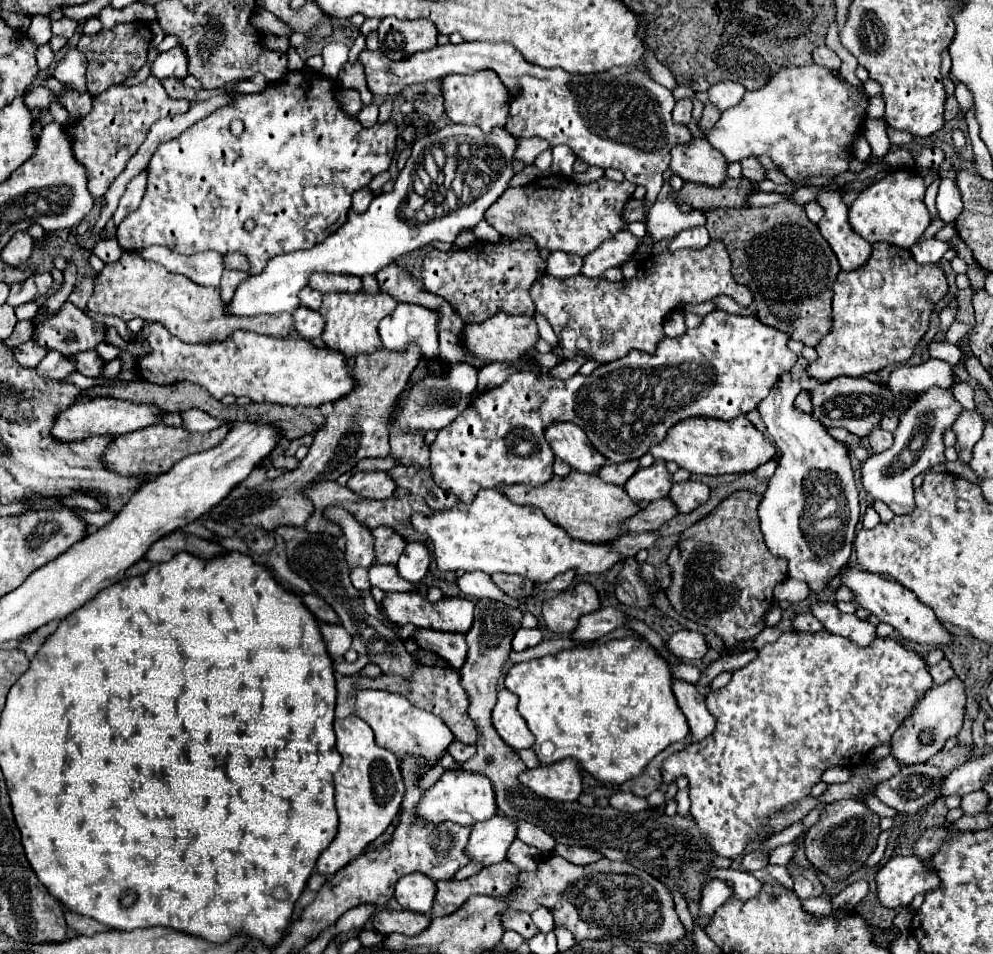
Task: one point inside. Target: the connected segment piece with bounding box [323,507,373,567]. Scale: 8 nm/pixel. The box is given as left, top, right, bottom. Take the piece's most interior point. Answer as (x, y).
(359, 539)

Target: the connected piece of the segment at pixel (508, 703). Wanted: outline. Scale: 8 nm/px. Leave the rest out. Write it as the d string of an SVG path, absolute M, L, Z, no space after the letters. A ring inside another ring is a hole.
M507 689L499 691L497 705L493 709L493 725L501 739L517 751L529 749L535 743L525 719L517 711L517 695Z

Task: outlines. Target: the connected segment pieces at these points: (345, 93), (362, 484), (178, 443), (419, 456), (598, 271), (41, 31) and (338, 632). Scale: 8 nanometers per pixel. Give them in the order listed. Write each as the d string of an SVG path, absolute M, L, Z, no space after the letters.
M341 89L335 99L337 99L337 103L339 103L339 107L341 107L343 113L347 113L351 117L359 115L359 111L361 111L359 91L355 91L355 89Z
M357 471L347 487L367 499L389 499L397 489L387 471Z
M155 423L153 427L145 427L141 431L133 431L129 435L119 435L117 439L113 439L103 453L103 463L105 467L109 467L109 471L119 475L161 475L183 457L215 447L217 441L225 437L225 433L227 425L209 433L193 433L185 427L165 427L163 423Z
M391 435L391 453L401 459L401 463L417 463L429 467L429 447L423 443L423 435Z
M619 231L613 239L601 243L595 251L583 257L581 275L585 277L601 277L609 267L621 267L629 255L639 245L639 239L633 237L629 231Z
M33 17L31 27L27 31L27 35L37 43L37 45L45 45L51 39L51 19L49 17Z
M321 625L321 633L323 639L327 643L327 651L331 657L343 657L347 653L347 649L351 647L351 635L347 633L347 629L343 625Z

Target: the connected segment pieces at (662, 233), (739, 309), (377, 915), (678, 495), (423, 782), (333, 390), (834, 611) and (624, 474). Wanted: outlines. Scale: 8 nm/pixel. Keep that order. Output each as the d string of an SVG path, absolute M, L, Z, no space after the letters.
M665 181L657 195L657 201L649 209L647 235L651 237L651 241L655 245L663 239L675 237L679 231L683 231L687 227L697 227L703 223L705 223L703 211L697 211L697 209L693 209L691 213L679 211L679 205L671 197L671 185L669 185L669 181Z
M726 295L717 296L712 299L712 302L717 305L718 309L727 311L731 314L743 315L743 316L753 316L757 317L757 313L750 309L750 307L739 306L731 297Z
M379 909L373 913L371 917L373 927L383 933L405 933L405 935L417 935L421 931L425 931L425 927L429 925L429 917L427 915L417 915L413 911L393 911L393 909Z
M685 481L681 485L673 483L673 489L669 491L669 499L677 503L681 513L691 513L703 503L707 503L709 491L711 489L705 483L697 483L697 481Z
M440 765L433 767L429 772L426 773L426 776L420 780L419 786L426 790L429 789L436 783L444 772L445 769Z
M147 323L141 329L141 337L153 349L137 363L139 377L149 383L169 385L175 381L191 381L205 387L215 399L231 393L235 397L249 397L255 403L307 407L333 403L353 391L353 373L347 369L345 357L339 351L315 347L297 333L281 339L253 331L233 331L227 341L193 345L183 343L157 323Z
M815 603L811 607L811 613L823 623L827 631L847 637L859 647L869 647L877 637L875 627L869 621L861 621L855 615L845 615L831 603Z
M629 461L629 463L607 463L605 467L601 467L601 471L597 471L597 475L607 481L607 483L615 483L615 485L623 485L635 471L639 469L639 461Z

